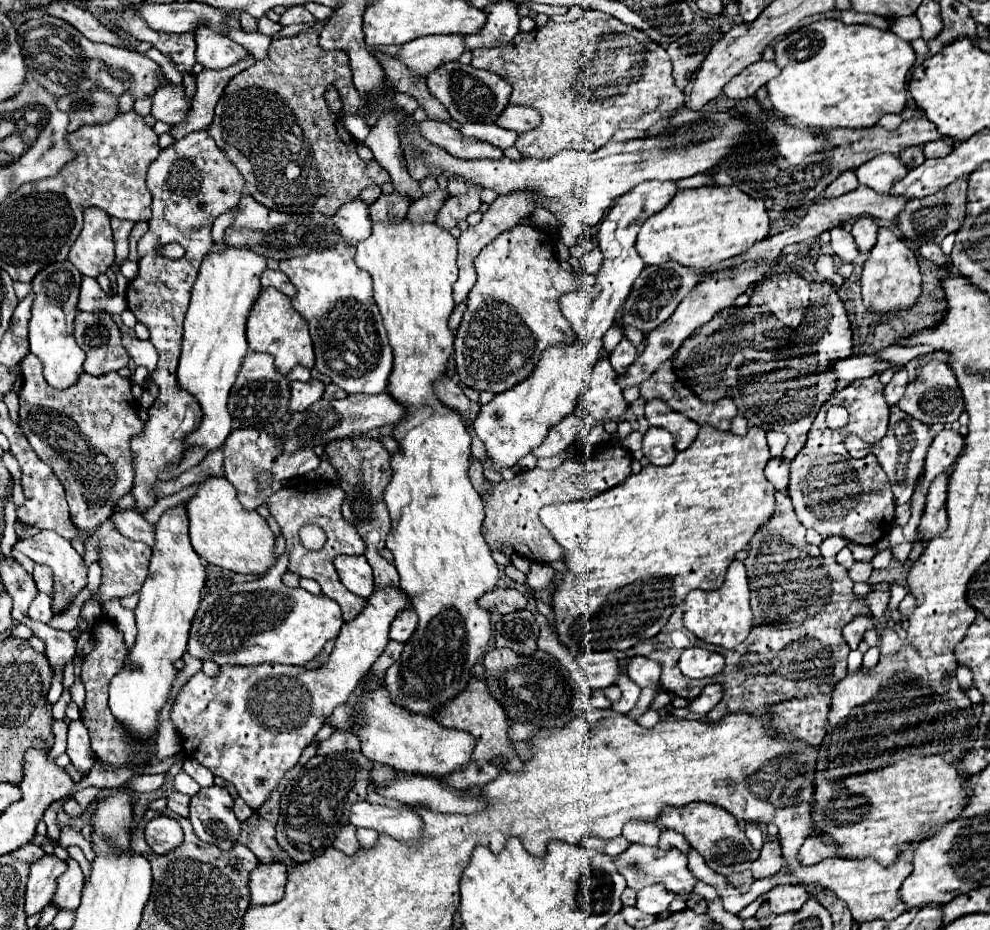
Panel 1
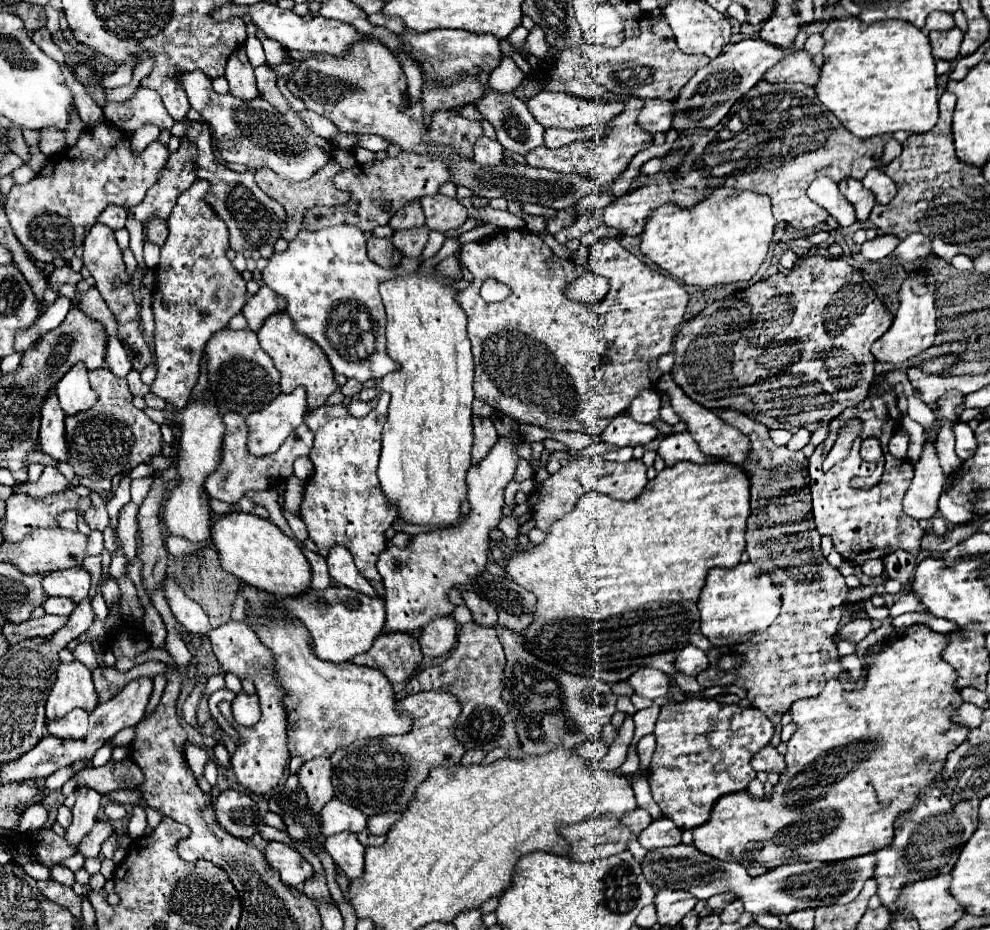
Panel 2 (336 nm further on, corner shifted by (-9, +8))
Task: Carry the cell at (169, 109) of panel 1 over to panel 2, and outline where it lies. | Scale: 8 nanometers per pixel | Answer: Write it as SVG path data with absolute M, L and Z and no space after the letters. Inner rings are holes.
M139 87L137 93L125 103L107 103L105 119L115 123L123 133L133 133L139 127L151 123L159 129L171 129L173 119L167 115L157 91Z

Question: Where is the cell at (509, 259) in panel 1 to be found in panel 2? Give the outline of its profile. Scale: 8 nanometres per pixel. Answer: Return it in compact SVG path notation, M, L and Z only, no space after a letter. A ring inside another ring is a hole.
M499 231L489 239L461 245L461 261L475 277L473 285L455 295L455 299L467 315L467 335L475 357L477 399L515 421L531 423L547 431L581 431L597 441L609 421L625 413L643 389L655 389L661 377L657 359L673 349L689 293L677 279L663 275L659 269L653 269L625 251L619 245L619 239L599 239L589 251L587 265L579 267L573 261L557 257L529 231ZM587 271L603 275L611 285L607 299L599 307L573 303L563 293L575 277L581 277ZM485 279L497 279L511 287L513 293L501 303L487 303L479 297L479 287Z

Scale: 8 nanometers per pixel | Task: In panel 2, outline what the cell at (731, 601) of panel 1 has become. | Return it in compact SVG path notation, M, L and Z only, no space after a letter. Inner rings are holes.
M739 563L733 569L711 569L699 597L701 633L715 645L735 645L741 637L765 631L779 615L781 597L775 593L767 573L755 569L753 563Z

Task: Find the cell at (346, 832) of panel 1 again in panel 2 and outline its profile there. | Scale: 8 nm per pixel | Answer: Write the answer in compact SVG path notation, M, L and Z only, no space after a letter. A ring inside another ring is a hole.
M343 831L325 839L325 849L333 861L345 871L349 879L359 879L363 875L363 851L365 847L357 841L357 835Z

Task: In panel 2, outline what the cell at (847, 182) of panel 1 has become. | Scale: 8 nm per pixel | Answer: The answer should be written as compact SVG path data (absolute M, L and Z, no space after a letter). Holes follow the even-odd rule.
M845 179L839 183L839 189L843 191L843 197L853 205L857 221L867 221L873 205L875 205L875 197L871 195L871 191L867 191L861 181L857 179Z

